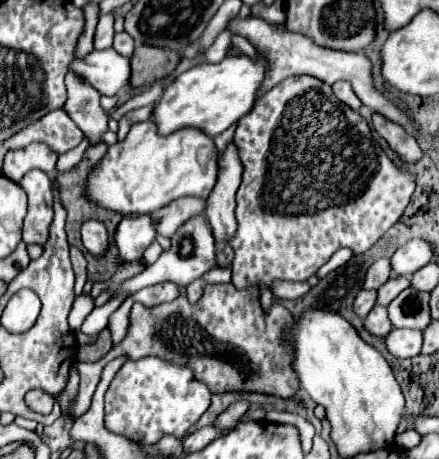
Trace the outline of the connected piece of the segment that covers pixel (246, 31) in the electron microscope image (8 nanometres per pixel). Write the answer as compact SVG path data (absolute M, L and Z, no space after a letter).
M234 17L228 23L228 29L232 29L236 35L246 37L256 51L260 51L262 57L266 57L268 61L268 69L266 69L266 77L262 83L262 89L258 89L258 97L262 97L268 89L272 89L276 83L284 81L290 75L312 75L318 77L326 83L334 83L338 79L350 81L356 97L362 101L362 105L366 105L368 109L382 113L386 119L396 121L400 125L404 125L406 129L416 129L414 121L400 111L392 101L388 101L382 93L378 93L372 85L372 75L370 75L370 61L364 53L346 53L346 51L334 51L334 49L326 49L326 47L318 47L316 43L312 43L308 37L302 37L298 33L290 33L286 27L284 29L276 29L272 25L268 25L264 19L260 17L250 17L250 19L238 19Z

